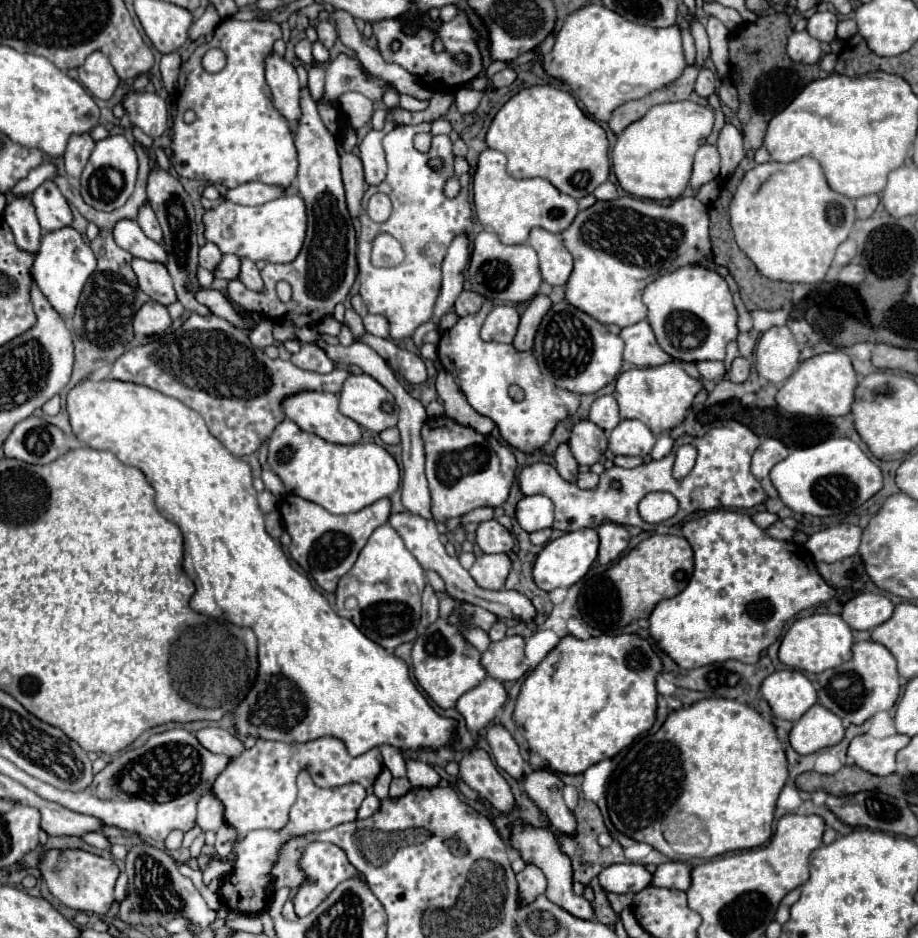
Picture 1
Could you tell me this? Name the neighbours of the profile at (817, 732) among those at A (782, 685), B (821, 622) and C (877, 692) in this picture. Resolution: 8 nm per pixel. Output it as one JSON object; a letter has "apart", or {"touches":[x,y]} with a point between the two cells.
{"A":{"touches":[803,713]},"B":"apart","C":{"touches":[832,712]}}

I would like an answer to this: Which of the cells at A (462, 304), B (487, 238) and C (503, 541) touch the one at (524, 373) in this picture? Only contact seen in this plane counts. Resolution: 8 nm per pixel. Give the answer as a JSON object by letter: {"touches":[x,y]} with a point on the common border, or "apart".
{"A":{"touches":[474,313]},"B":{"touches":[490,300]},"C":"apart"}

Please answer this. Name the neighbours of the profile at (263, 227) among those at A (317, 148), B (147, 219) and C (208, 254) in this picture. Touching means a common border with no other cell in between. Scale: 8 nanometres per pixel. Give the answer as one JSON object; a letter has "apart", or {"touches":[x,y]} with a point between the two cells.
{"A":{"touches":[305,232]},"B":"apart","C":{"touches":[216,245]}}

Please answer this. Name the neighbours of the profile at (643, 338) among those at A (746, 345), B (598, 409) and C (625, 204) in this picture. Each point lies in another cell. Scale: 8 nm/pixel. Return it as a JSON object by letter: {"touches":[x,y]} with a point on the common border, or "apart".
{"A":"apart","B":"apart","C":{"touches":[632,324]}}

